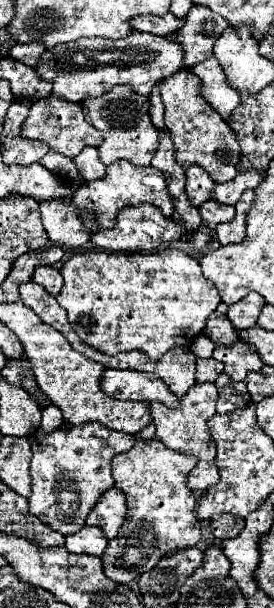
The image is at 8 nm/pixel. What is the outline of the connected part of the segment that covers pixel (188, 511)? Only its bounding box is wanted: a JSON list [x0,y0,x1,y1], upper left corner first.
[101,438,201,584]

